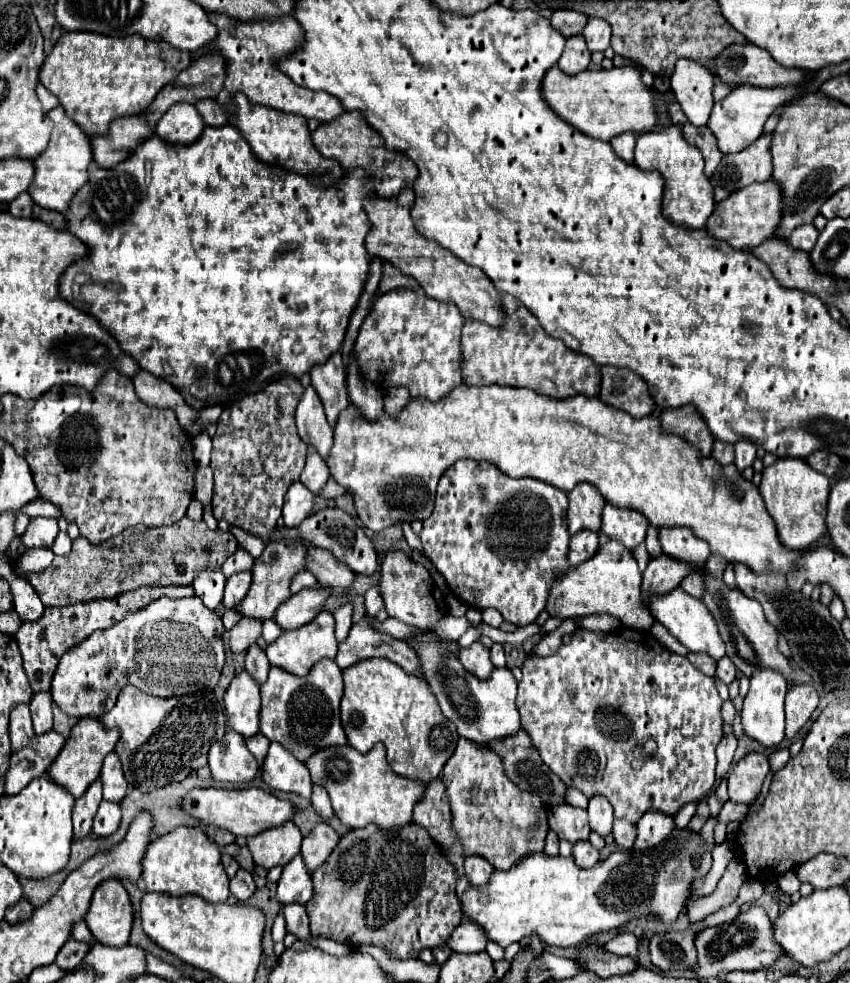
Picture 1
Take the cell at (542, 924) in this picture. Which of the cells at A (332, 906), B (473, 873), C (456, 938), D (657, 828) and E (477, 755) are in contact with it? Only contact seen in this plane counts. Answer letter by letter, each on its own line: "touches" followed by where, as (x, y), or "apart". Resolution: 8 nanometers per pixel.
A: touches (459, 910)
B: touches (485, 883)
C: touches (478, 927)
D: touches (655, 845)
E: touches (517, 861)

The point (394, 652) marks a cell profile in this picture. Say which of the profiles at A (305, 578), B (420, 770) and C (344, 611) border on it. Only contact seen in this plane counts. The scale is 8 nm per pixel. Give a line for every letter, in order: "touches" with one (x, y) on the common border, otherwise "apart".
A: apart
B: touches (388, 659)
C: touches (346, 634)

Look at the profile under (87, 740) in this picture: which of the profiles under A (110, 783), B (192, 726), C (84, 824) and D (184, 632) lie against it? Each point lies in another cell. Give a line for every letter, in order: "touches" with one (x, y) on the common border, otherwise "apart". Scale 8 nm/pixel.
A: touches (102, 763)
B: touches (111, 728)
C: touches (88, 787)
D: touches (89, 716)

